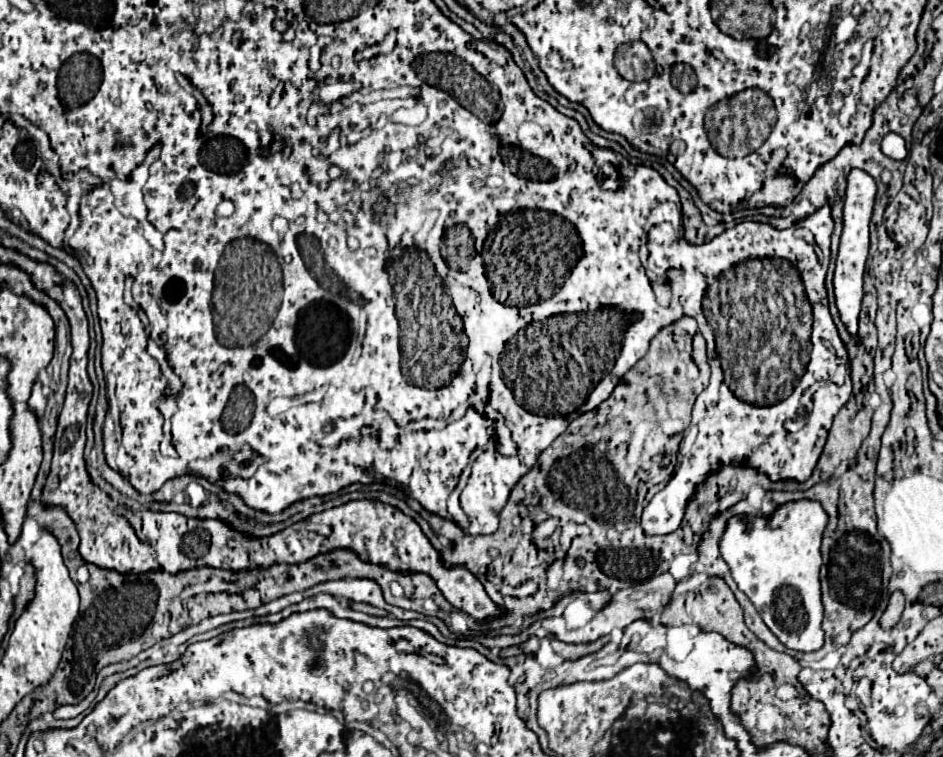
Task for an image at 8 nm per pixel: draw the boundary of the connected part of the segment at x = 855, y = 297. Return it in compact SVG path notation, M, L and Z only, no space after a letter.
M851 170L847 180L845 210L843 210L843 231L837 256L837 268L835 268L835 276L833 276L833 286L835 286L835 300L837 300L841 320L845 322L847 330L855 336L857 334L857 316L859 316L861 298L864 295L863 276L867 250L869 250L869 220L871 220L871 214L873 214L877 184L875 184L875 178L869 176L863 170Z

